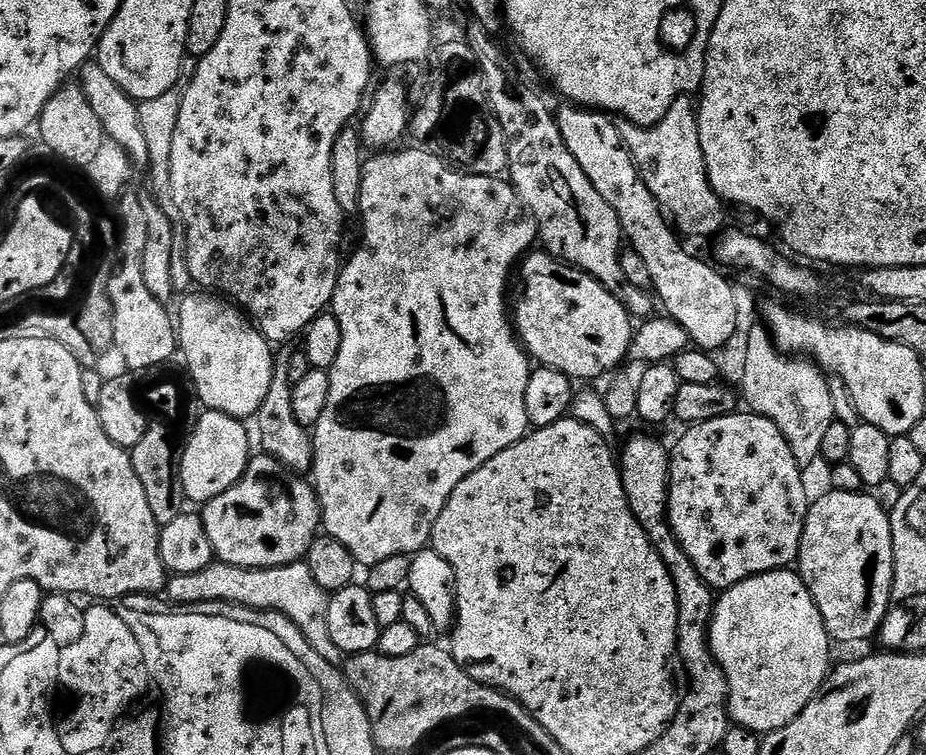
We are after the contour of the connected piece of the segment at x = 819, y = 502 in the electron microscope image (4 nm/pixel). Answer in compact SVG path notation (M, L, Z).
M828 490L825 496L811 501L804 533L800 543L798 574L810 590L814 602L824 619L824 625L833 641L856 644L879 633L890 606L894 586L894 542L892 522L883 508L867 491L838 492Z

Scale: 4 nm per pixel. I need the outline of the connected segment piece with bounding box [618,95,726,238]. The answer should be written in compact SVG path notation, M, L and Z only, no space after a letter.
M686 95L678 97L670 106L666 118L662 118L662 122L652 128L643 128L625 119L621 119L618 124L620 136L624 139L632 161L636 163L642 182L646 182L650 194L654 194L654 198L660 203L665 220L684 238L715 237L725 227L726 204L712 188L708 177L708 167L698 134L697 111L693 97Z

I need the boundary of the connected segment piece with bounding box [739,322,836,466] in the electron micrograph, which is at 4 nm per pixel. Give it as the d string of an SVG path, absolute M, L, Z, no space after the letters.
M756 322L749 330L748 341L744 344L744 377L739 384L743 403L748 403L745 405L757 416L770 418L770 422L782 430L801 466L821 459L822 438L836 420L828 379L811 360L781 352L763 323Z

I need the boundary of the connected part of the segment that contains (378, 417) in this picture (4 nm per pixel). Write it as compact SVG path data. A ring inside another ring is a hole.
M408 148L405 152L384 150L365 159L358 213L359 219L364 219L364 241L349 260L347 257L343 261L330 305L331 315L336 316L338 326L342 326L342 350L338 350L338 358L328 372L330 398L326 398L326 410L322 410L322 418L318 418L312 436L310 476L314 481L316 497L320 499L323 531L342 542L342 546L350 550L360 566L371 566L385 558L412 556L425 551L432 539L434 522L438 522L458 482L474 474L474 470L490 462L490 458L502 450L517 444L530 431L526 414L526 386L533 369L528 368L530 357L516 335L510 319L510 300L504 295L508 292L508 279L511 276L513 279L514 269L537 243L536 219L507 179L455 172L435 152L420 148Z

